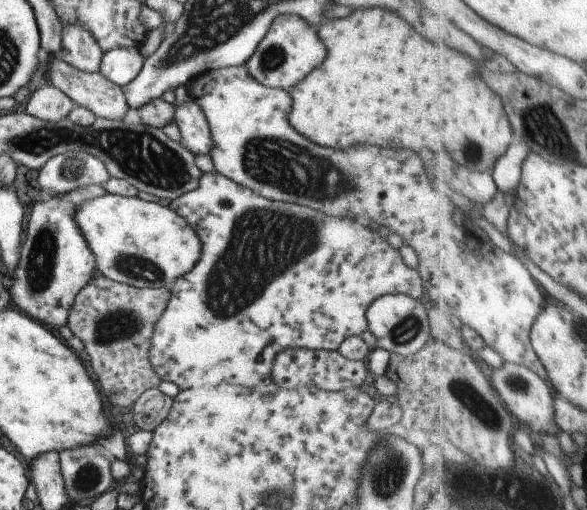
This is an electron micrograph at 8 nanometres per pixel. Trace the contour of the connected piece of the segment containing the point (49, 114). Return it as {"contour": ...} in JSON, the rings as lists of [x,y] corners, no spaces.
{"contour":[[[39,85],[21,108],[26,114],[46,122],[58,122],[68,114],[74,103],[56,87]]]}

